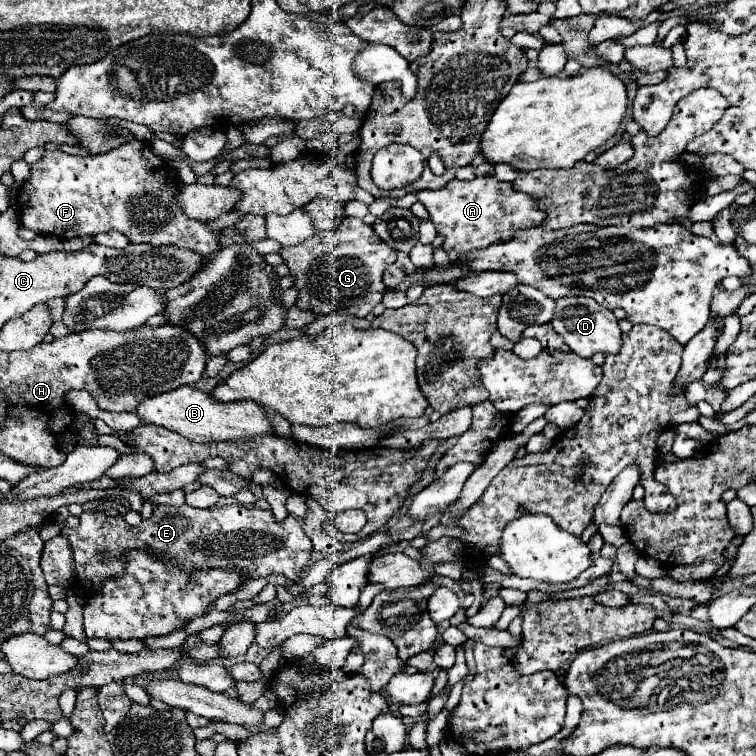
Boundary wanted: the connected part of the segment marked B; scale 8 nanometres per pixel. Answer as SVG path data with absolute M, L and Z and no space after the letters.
M190 385L178 387L178 389L168 391L168 393L158 393L158 395L152 395L152 397L144 397L140 401L140 405L136 405L134 411L142 419L142 423L166 427L166 429L170 429L174 433L180 433L182 437L186 437L190 441L196 441L196 443L230 441L230 439L274 433L264 409L258 403L254 403L254 401L218 403L218 401L212 401L208 393L192 389Z

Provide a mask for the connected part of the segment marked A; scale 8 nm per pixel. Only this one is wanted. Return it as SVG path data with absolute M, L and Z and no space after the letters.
M494 175L474 177L470 181L452 179L440 189L420 189L416 191L418 201L428 209L436 233L444 237L442 249L448 253L452 265L472 249L482 249L496 245L496 241L508 241L512 233L538 227L548 215L540 209L540 199L528 193L512 189L512 183L498 181Z

